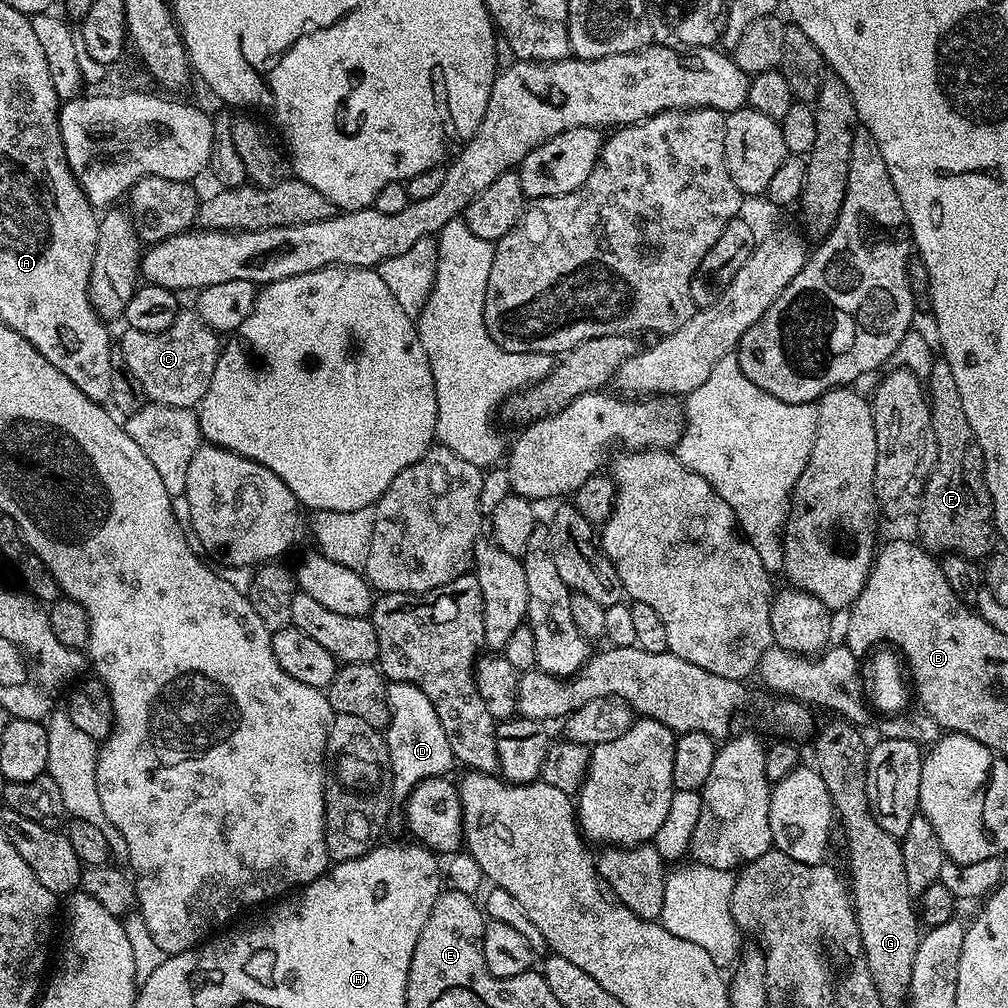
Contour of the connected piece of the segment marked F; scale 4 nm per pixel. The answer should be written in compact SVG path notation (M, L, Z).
M943 358L933 359L932 370L926 380L938 458L934 470L928 476L924 497L914 516L916 528L920 531L918 540L933 554L965 556L968 560L980 562L993 551L992 540L994 544L992 495L984 481L984 455L974 430L970 430L970 422L966 422L962 397L954 383L954 374L950 374L950 362Z

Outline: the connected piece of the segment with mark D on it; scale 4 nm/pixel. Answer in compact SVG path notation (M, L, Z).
M389 683L388 701L390 702L390 722L386 729L388 757L392 763L392 798L396 802L407 801L408 795L426 778L448 776L454 768L450 741L446 739L446 730L438 722L430 698L418 690L418 686Z

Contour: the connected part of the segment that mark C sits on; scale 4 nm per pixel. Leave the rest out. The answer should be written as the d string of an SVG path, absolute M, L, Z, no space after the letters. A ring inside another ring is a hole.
M193 315L191 319L192 328L184 318L177 318L170 327L161 332L143 332L125 327L120 340L118 336L118 351L122 358L126 358L126 366L130 366L138 382L142 382L144 395L153 404L195 409L210 386L210 378L214 378L214 366L218 366L222 347L221 337L210 326L206 326L206 322L202 322L200 316Z

